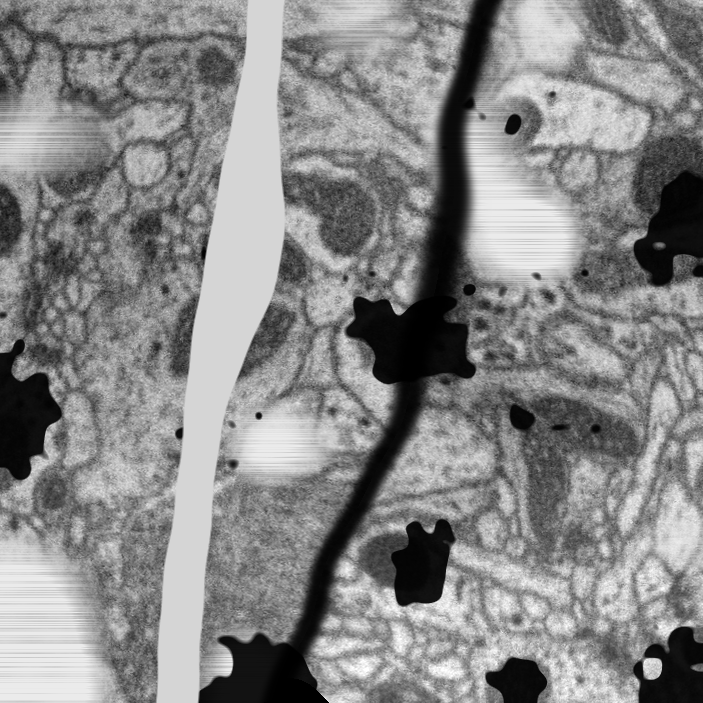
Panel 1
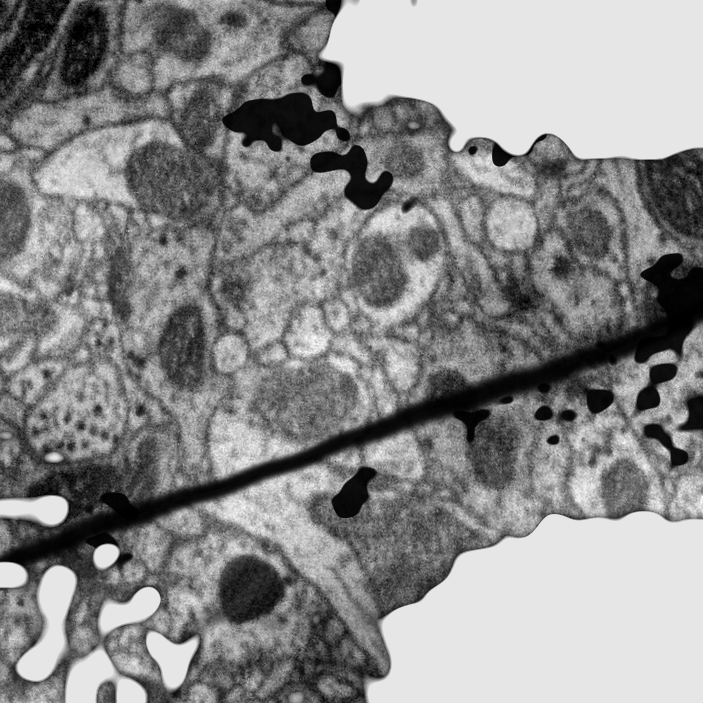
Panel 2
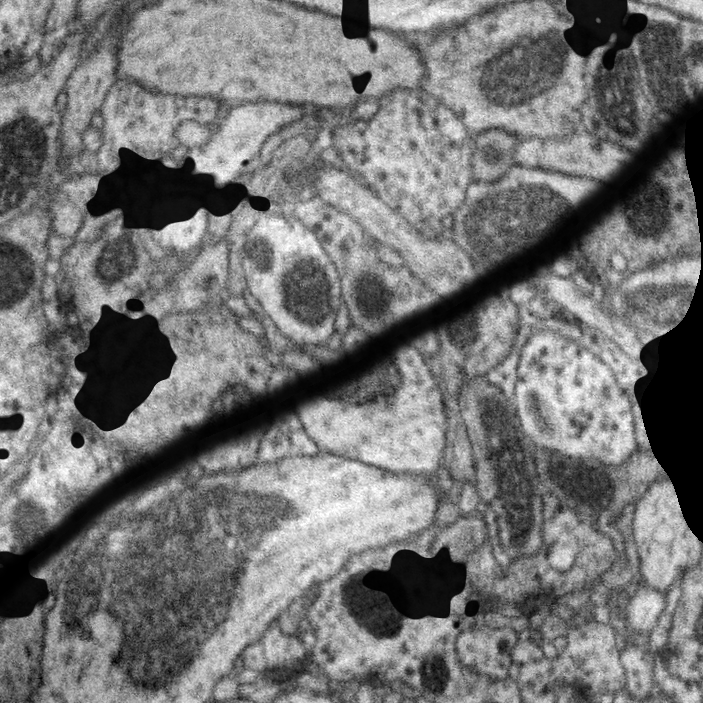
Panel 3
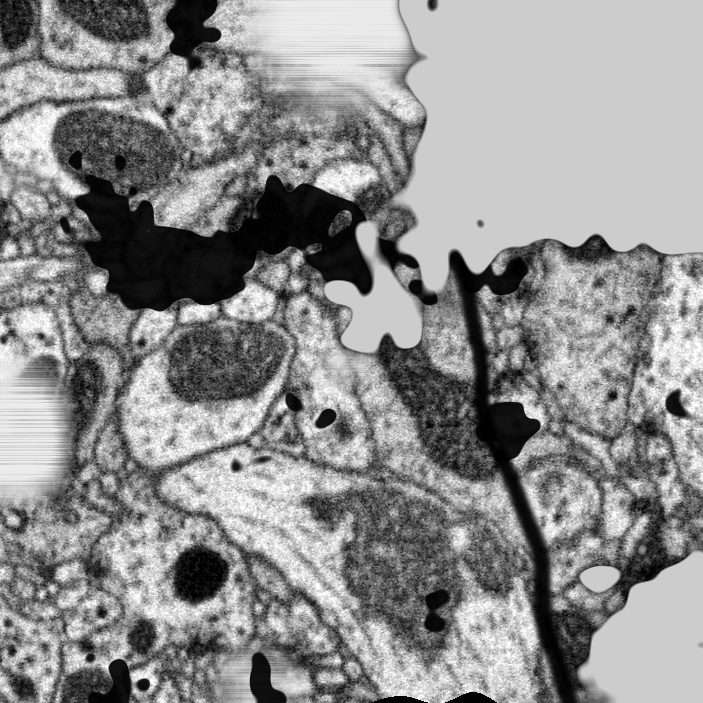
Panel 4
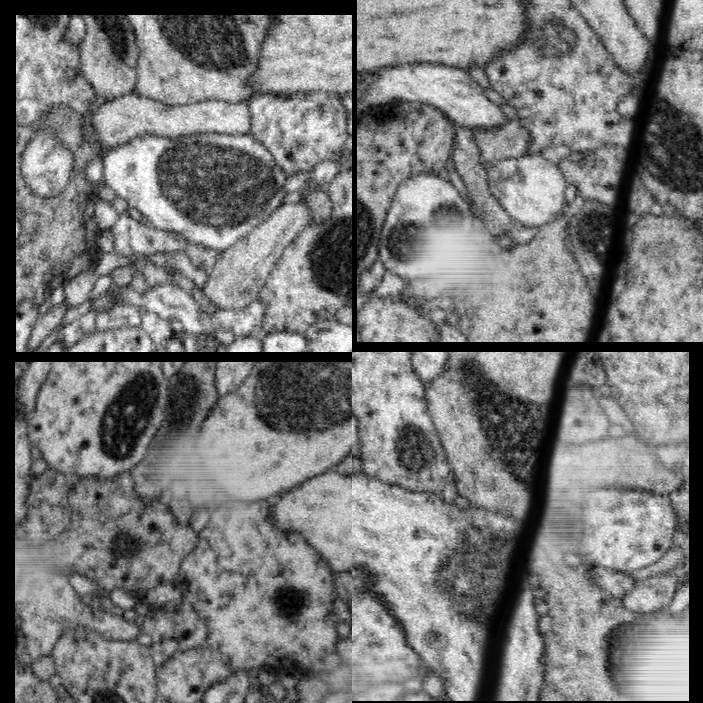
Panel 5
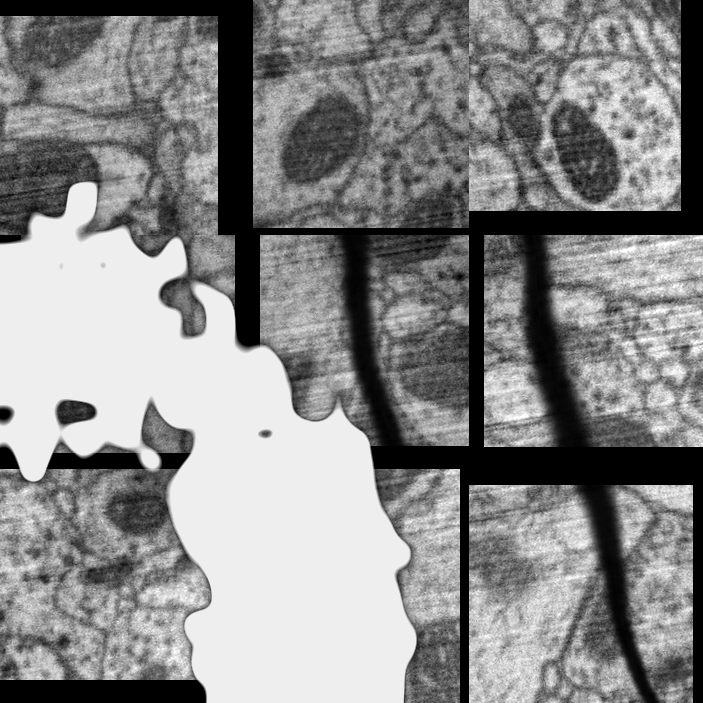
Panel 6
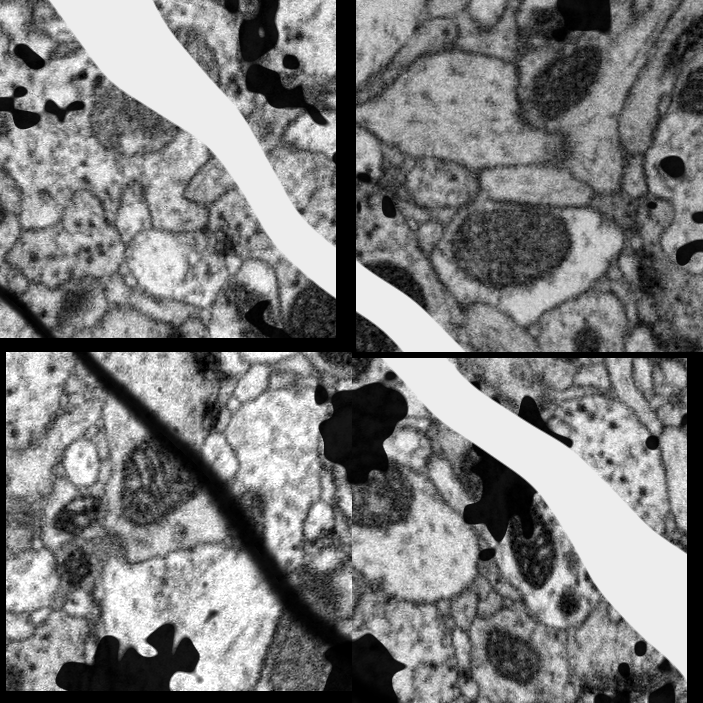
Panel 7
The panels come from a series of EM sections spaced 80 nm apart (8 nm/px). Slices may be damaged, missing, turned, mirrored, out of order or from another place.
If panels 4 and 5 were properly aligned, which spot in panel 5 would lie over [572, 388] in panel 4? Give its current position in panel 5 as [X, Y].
[640, 401]

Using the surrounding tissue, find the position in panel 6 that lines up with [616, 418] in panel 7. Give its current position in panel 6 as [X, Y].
[633, 73]

